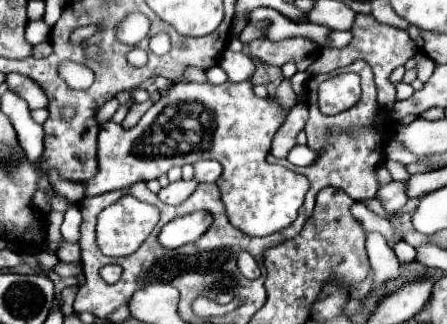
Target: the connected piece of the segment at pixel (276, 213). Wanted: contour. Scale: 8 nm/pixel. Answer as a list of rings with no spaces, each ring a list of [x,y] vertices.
[[[177,82],[167,94],[159,96],[157,102],[145,112],[145,116],[131,130],[121,128],[119,124],[105,122],[99,130],[99,172],[93,180],[85,182],[87,196],[129,188],[135,182],[155,180],[165,174],[173,166],[195,164],[201,158],[213,158],[223,166],[223,174],[217,180],[221,200],[227,210],[229,222],[249,236],[269,236],[273,232],[281,232],[295,218],[303,204],[303,198],[309,190],[309,180],[293,170],[283,166],[267,164],[267,154],[271,150],[271,140],[275,132],[287,118],[287,110],[275,98],[259,98],[253,92],[253,82],[225,82],[221,86],[213,84],[195,84],[195,82]]]

